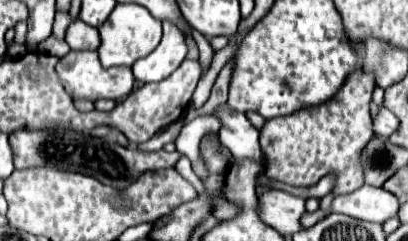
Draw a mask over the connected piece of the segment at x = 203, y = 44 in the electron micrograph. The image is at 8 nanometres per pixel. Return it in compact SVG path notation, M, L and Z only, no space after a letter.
M187 25L187 27L189 27L187 31L191 31L191 37L195 39L195 43L197 43L197 47L199 47L199 53L201 53L199 61L201 61L203 65L211 65L211 59L213 59L213 49L211 49L209 41L207 41L203 35L199 35L195 29L191 29L191 25Z

